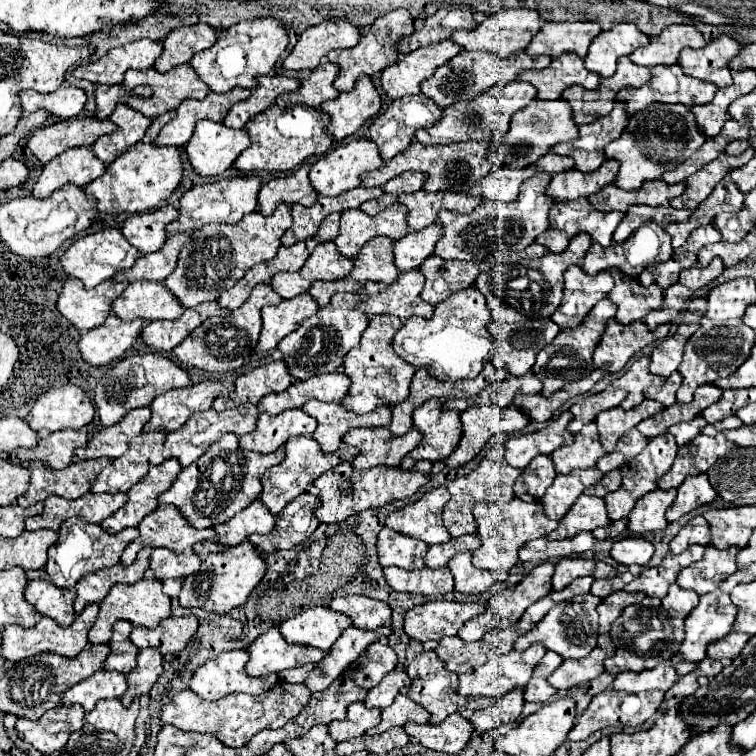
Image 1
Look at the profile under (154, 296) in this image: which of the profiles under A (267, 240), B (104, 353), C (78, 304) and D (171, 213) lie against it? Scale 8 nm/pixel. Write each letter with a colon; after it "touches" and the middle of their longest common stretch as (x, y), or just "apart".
A: touches (174, 294)
B: touches (128, 320)
C: touches (117, 297)
D: apart

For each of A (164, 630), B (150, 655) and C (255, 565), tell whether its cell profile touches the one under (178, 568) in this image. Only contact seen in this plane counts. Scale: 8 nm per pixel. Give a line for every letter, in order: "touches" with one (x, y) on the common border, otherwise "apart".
A: apart
B: apart
C: touches (195, 571)

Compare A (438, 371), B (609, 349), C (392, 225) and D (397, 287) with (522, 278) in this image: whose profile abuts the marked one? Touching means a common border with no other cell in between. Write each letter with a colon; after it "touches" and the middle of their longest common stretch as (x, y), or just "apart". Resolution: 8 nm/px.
A: touches (486, 301)
B: apart
C: apart
D: apart

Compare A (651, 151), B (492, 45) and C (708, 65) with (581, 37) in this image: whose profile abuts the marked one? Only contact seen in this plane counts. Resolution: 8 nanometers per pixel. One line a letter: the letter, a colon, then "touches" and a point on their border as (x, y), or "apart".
A: apart
B: touches (534, 36)
C: apart

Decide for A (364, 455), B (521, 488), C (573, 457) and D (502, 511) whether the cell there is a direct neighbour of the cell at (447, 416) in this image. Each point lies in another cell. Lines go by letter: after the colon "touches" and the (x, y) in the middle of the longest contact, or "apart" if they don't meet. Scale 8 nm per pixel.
A: touches (416, 446)
B: apart
C: apart
D: apart

